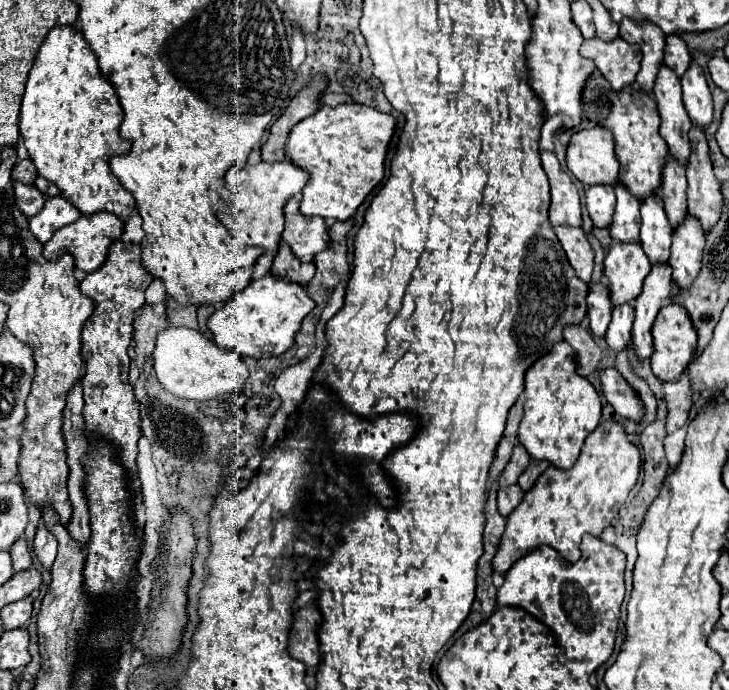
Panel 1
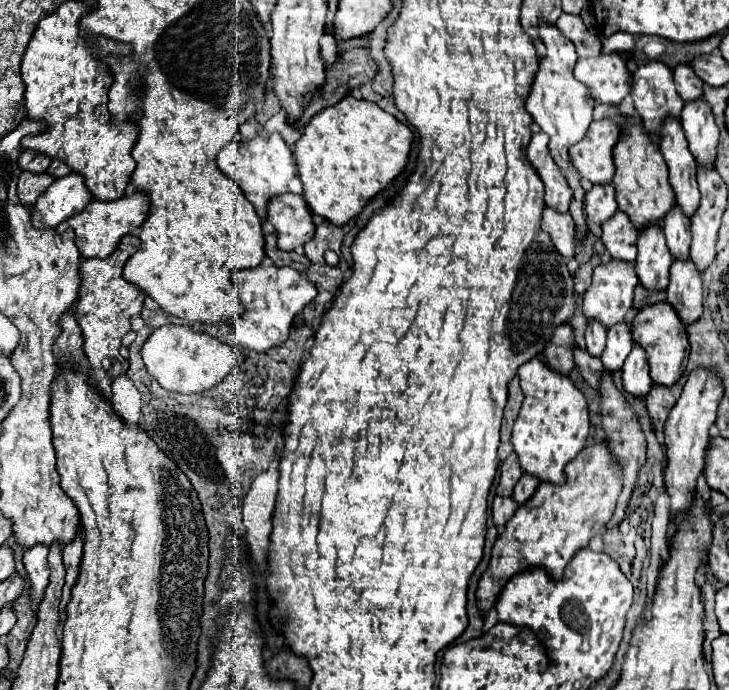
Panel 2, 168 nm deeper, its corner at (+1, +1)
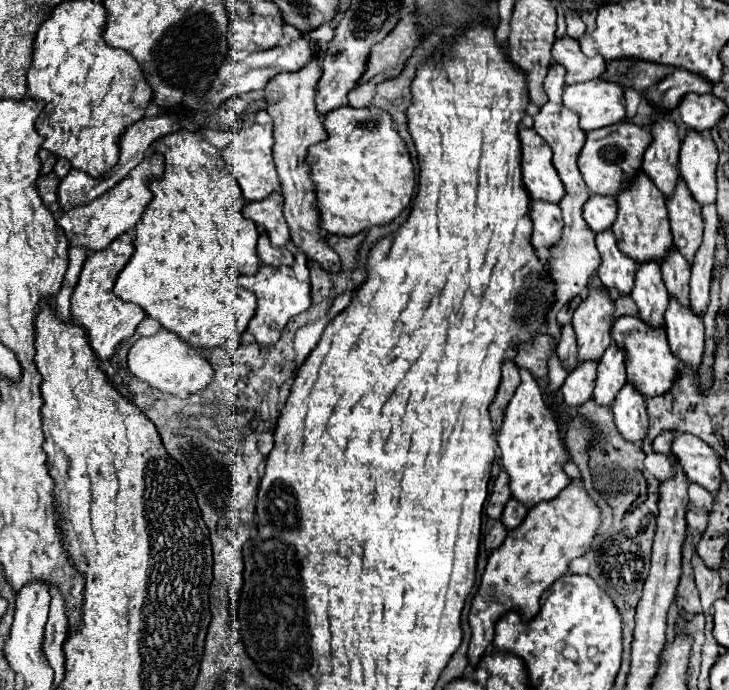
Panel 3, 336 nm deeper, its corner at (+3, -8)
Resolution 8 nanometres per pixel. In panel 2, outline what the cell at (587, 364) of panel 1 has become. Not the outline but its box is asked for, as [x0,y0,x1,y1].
[542,323,576,375]

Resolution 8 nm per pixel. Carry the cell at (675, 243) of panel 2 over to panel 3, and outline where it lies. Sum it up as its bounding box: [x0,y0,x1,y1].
[660,248,690,306]

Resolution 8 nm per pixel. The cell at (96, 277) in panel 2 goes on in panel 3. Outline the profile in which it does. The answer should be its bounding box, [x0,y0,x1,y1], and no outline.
[70,234,146,360]

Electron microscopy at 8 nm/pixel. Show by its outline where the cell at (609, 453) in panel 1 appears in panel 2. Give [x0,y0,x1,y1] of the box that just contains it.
[478,441,624,611]

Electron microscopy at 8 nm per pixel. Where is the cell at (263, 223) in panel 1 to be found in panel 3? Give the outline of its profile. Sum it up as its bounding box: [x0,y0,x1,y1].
[222,122,280,202]

